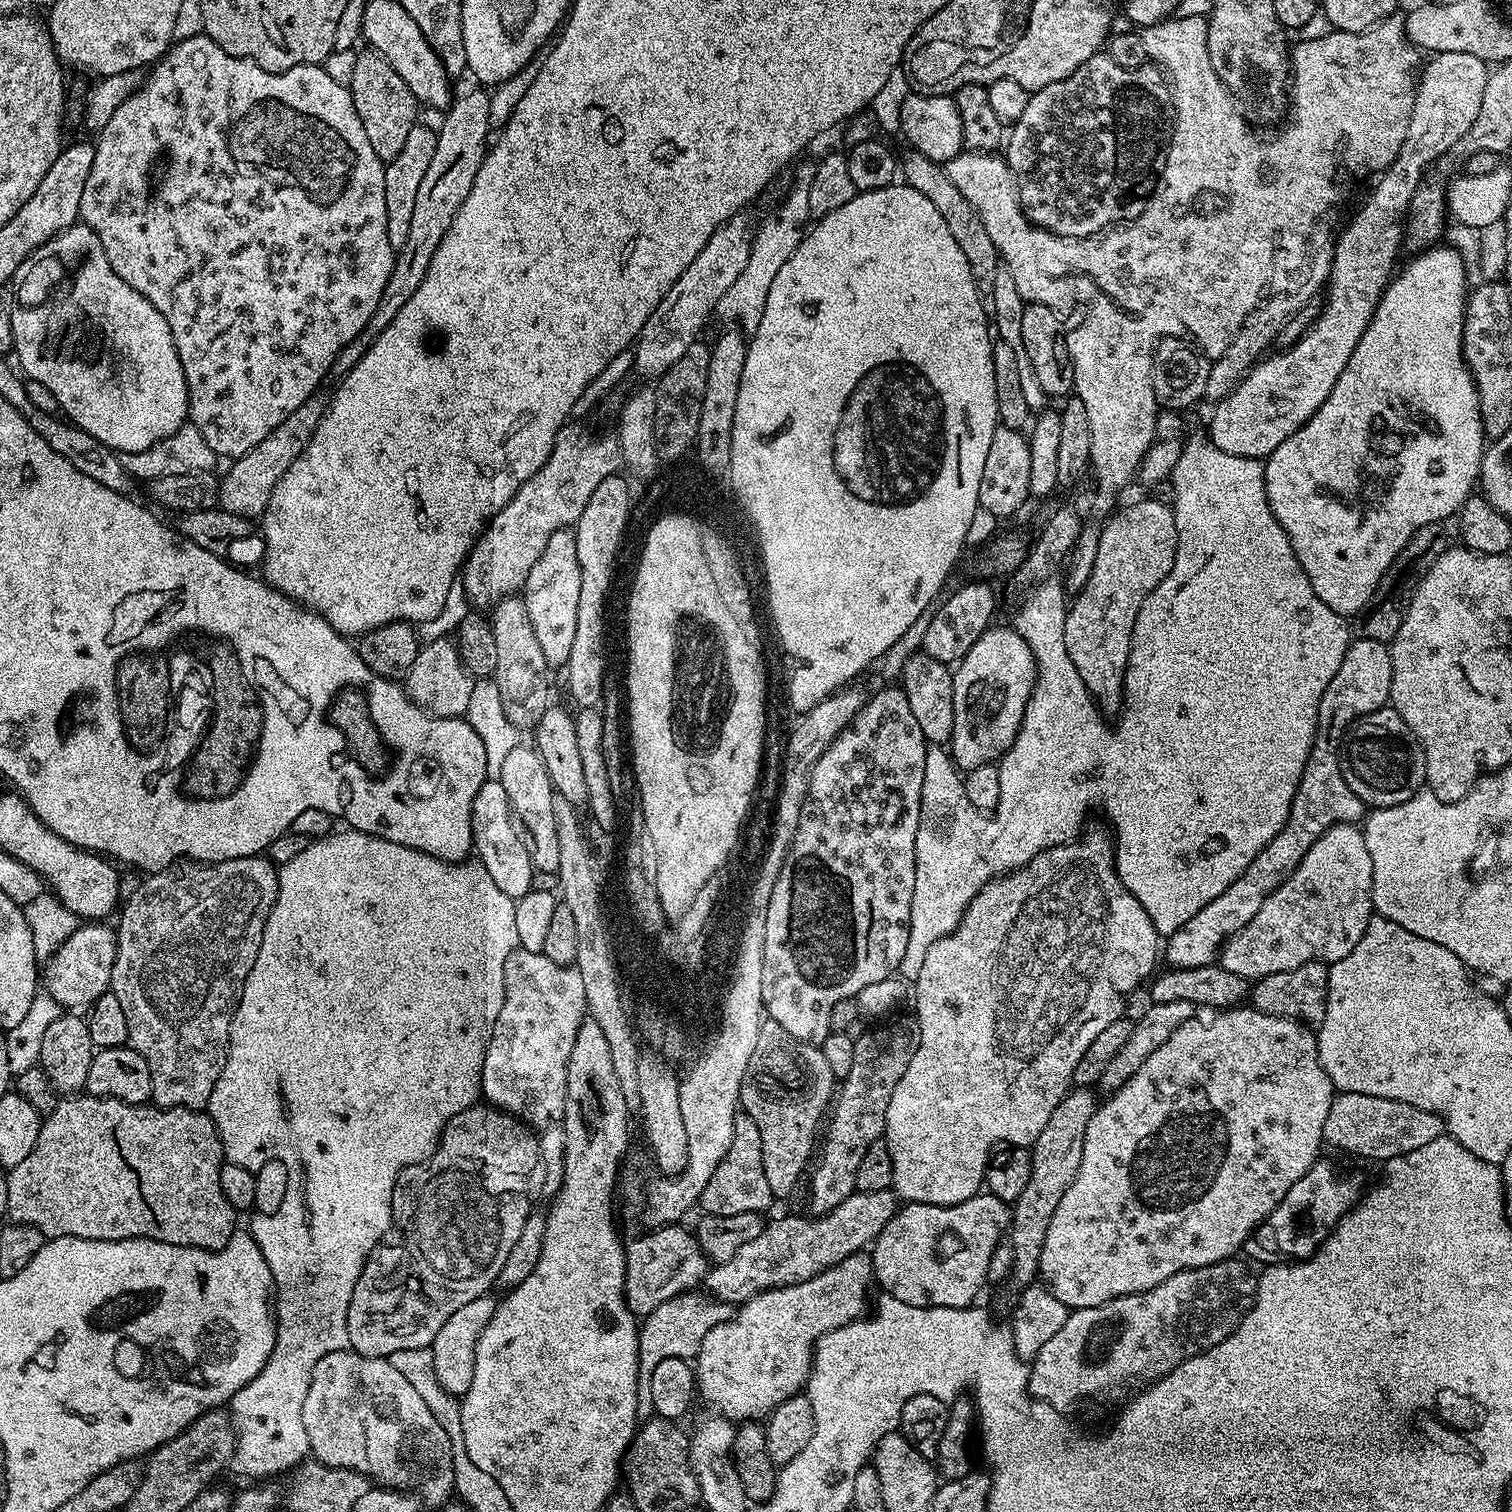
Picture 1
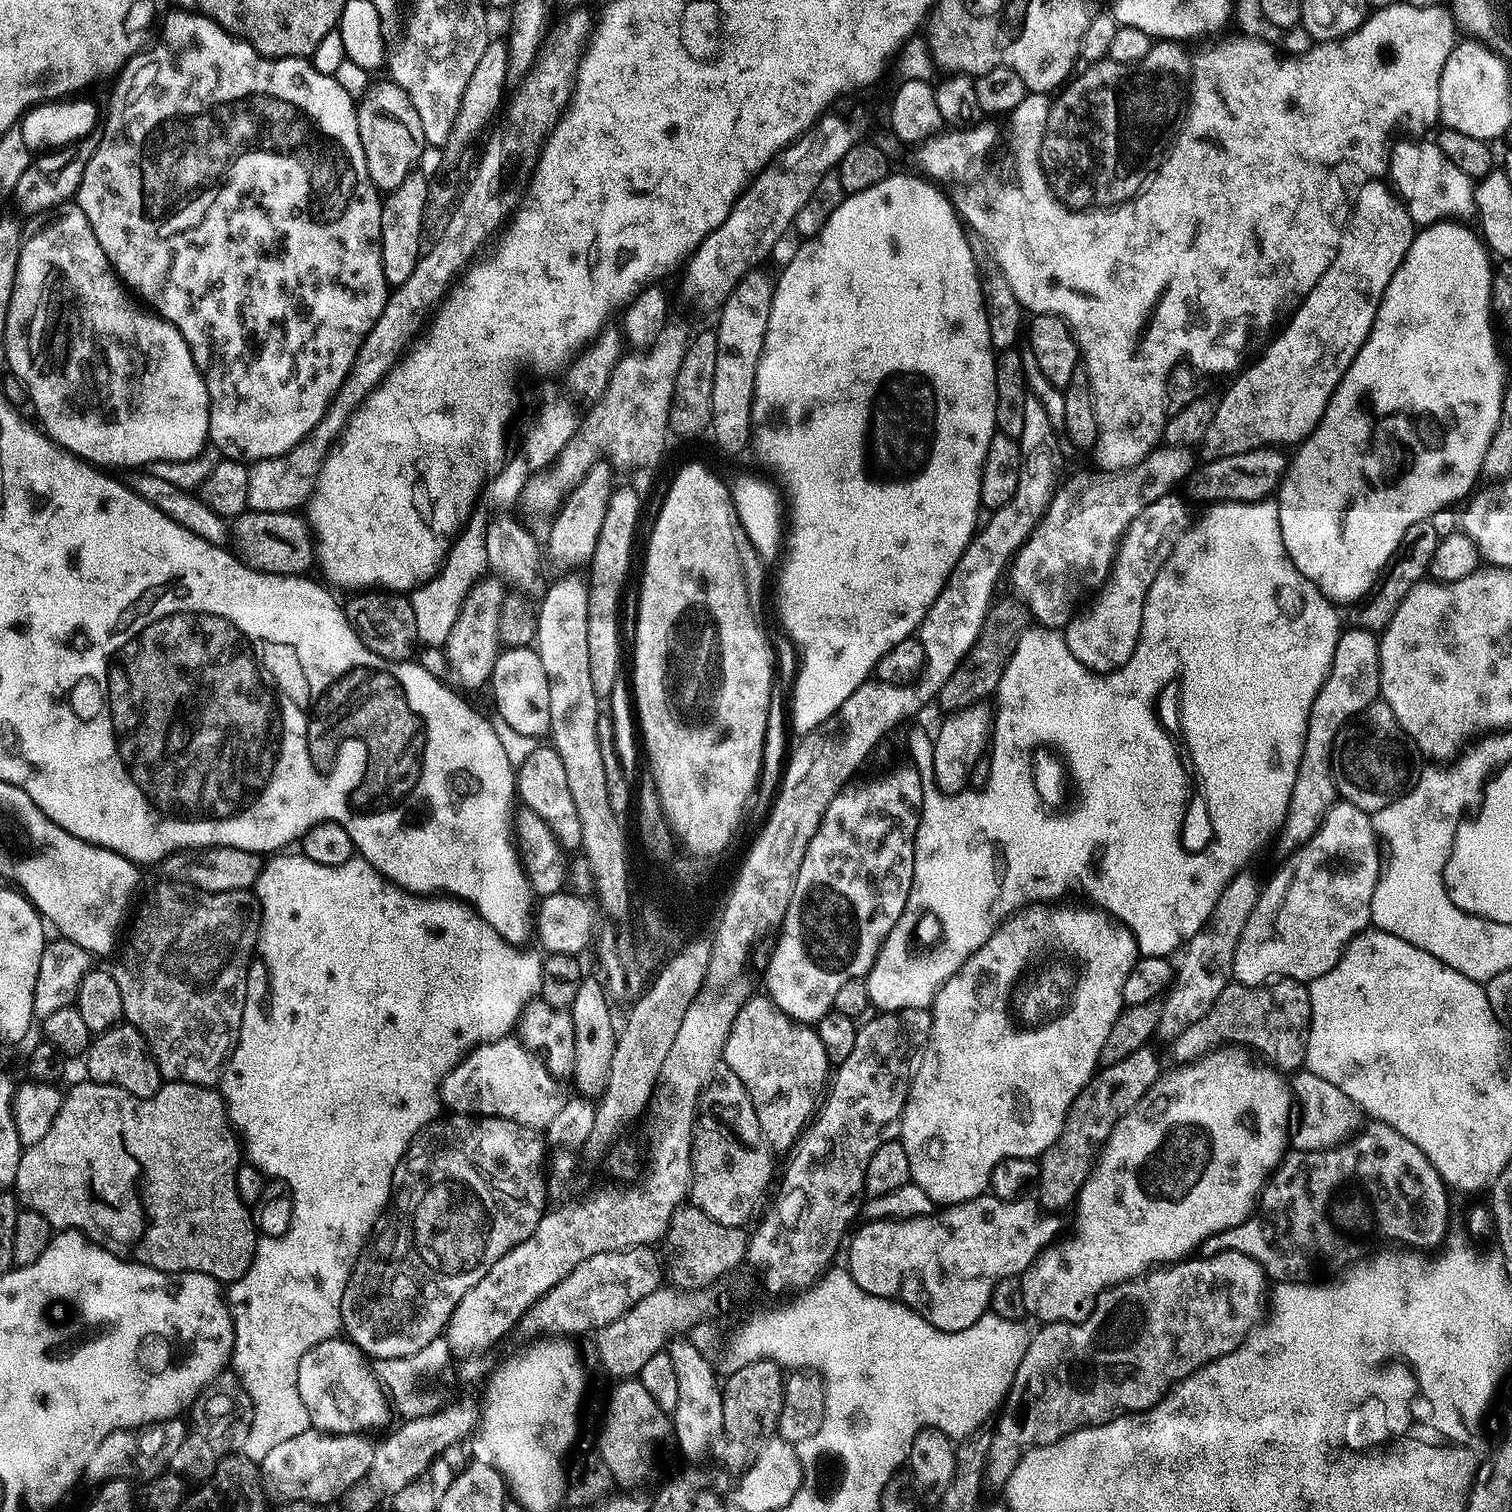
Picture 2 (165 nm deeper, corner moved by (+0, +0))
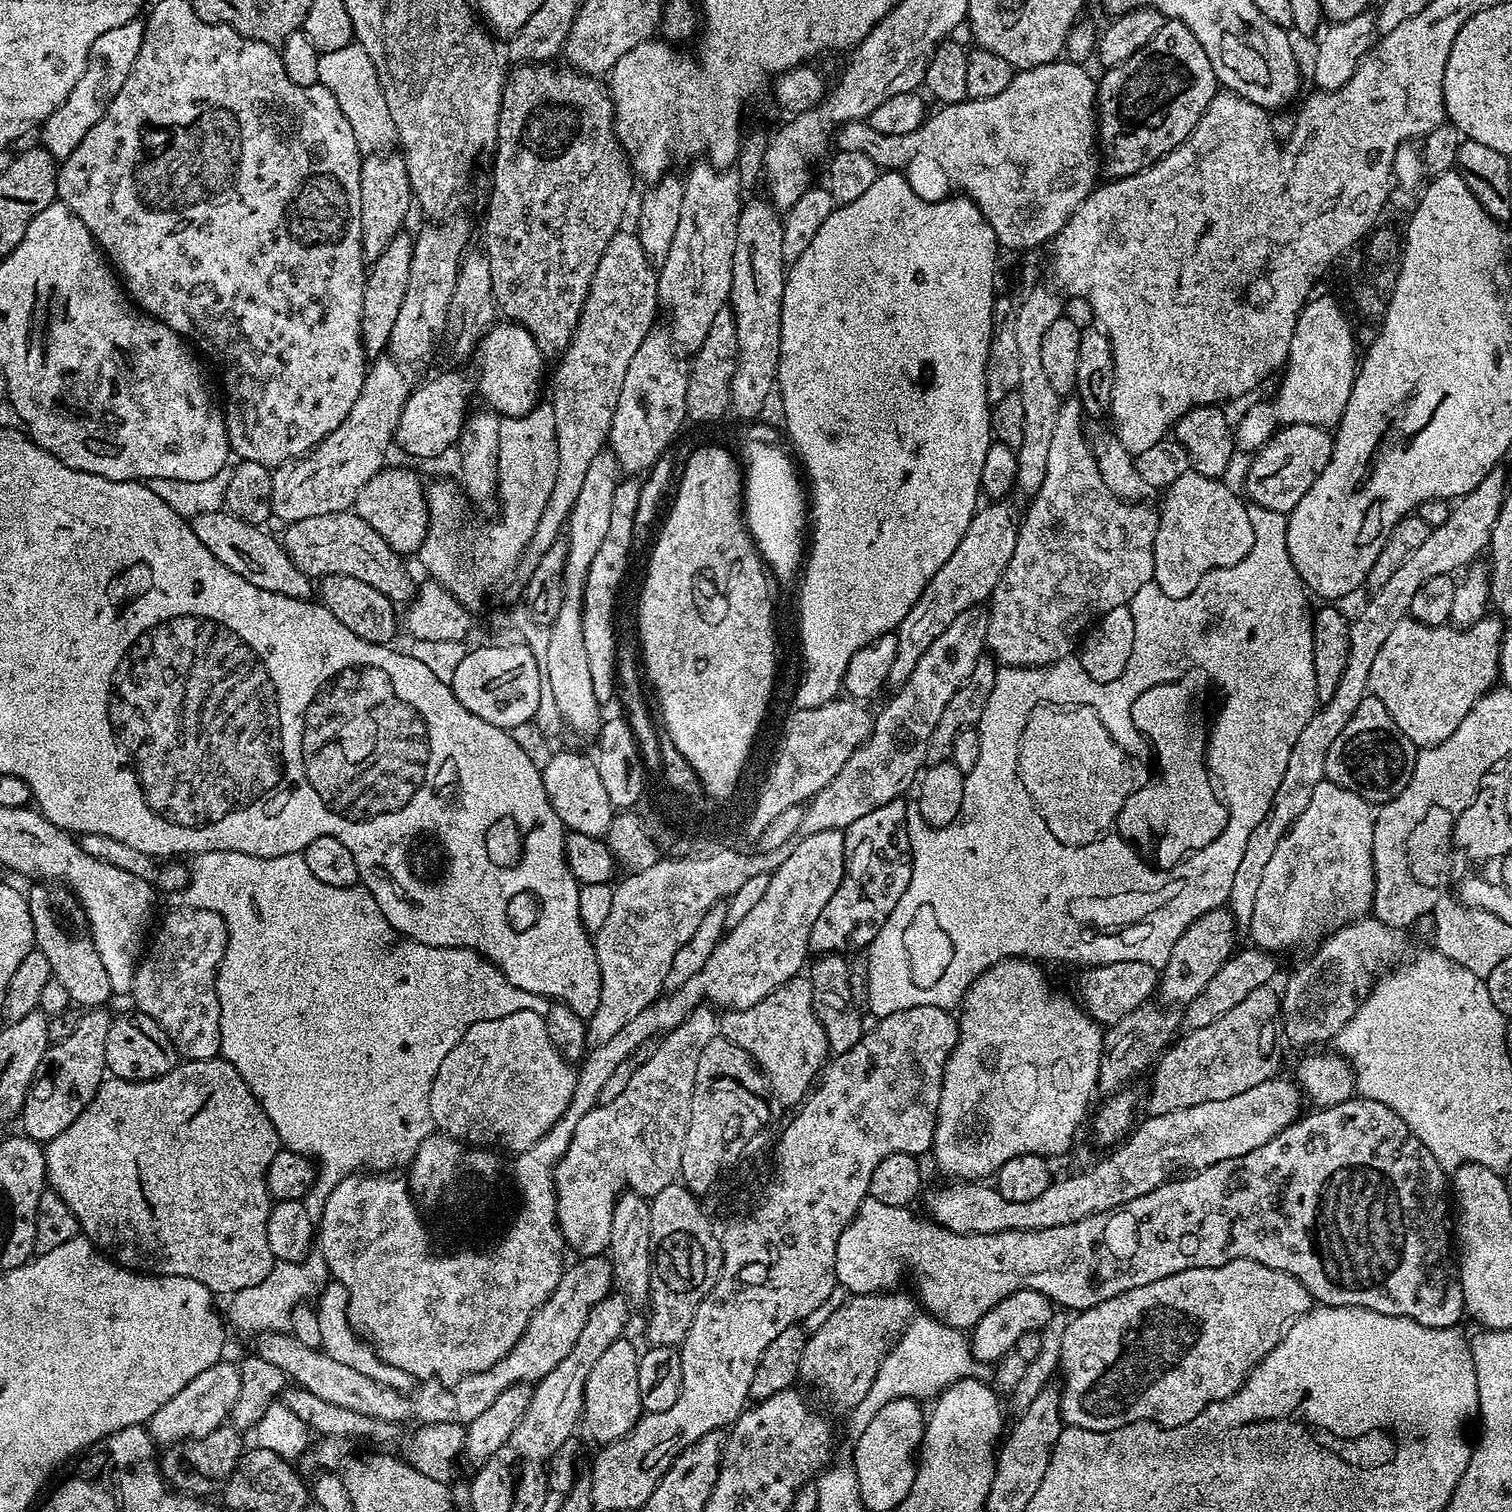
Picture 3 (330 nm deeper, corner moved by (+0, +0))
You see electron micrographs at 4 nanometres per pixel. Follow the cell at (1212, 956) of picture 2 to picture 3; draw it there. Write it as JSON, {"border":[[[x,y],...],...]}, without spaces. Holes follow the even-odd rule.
{"border":[[[1495,468],[1488,472],[1482,483],[1479,483],[1474,490],[1470,491],[1464,497],[1459,497],[1450,516],[1437,528],[1433,529],[1426,540],[1418,548],[1407,557],[1404,564],[1398,568],[1390,576],[1390,579],[1382,590],[1371,595],[1372,602],[1368,603],[1358,620],[1351,623],[1349,627],[1349,646],[1348,656],[1344,663],[1343,672],[1340,675],[1338,686],[1335,688],[1334,698],[1330,698],[1330,702],[1320,704],[1313,711],[1310,722],[1306,722],[1306,726],[1302,730],[1302,734],[1298,736],[1298,742],[1292,747],[1292,753],[1288,759],[1286,770],[1282,774],[1282,782],[1278,786],[1278,790],[1272,799],[1270,810],[1266,814],[1266,818],[1262,818],[1262,822],[1254,829],[1254,834],[1250,834],[1250,838],[1246,841],[1246,851],[1242,854],[1242,859],[1238,865],[1238,871],[1234,873],[1234,882],[1230,885],[1230,894],[1228,895],[1228,903],[1226,905],[1229,912],[1232,913],[1237,929],[1247,930],[1250,926],[1250,918],[1254,918],[1254,901],[1258,895],[1258,885],[1262,883],[1262,873],[1266,870],[1270,857],[1274,855],[1274,850],[1278,850],[1278,842],[1282,842],[1282,838],[1292,828],[1292,823],[1298,818],[1298,814],[1302,814],[1302,810],[1306,810],[1306,806],[1310,803],[1310,798],[1314,794],[1314,788],[1326,779],[1324,771],[1326,770],[1326,754],[1330,754],[1330,746],[1334,746],[1334,738],[1338,738],[1338,734],[1342,734],[1342,730],[1346,730],[1346,722],[1350,722],[1350,718],[1356,713],[1356,708],[1364,700],[1368,690],[1369,670],[1372,667],[1374,658],[1380,653],[1381,647],[1384,645],[1386,638],[1390,636],[1394,626],[1403,619],[1408,613],[1410,602],[1413,601],[1418,589],[1423,586],[1430,577],[1451,575],[1454,570],[1464,567],[1470,563],[1472,558],[1480,551],[1484,551],[1491,543],[1492,530],[1500,516],[1500,511],[1504,507],[1504,498],[1506,489],[1504,489],[1504,476],[1500,472],[1501,469]]]}

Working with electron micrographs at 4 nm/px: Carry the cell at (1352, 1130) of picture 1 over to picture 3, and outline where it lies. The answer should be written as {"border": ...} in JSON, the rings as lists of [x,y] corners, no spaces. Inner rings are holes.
{"border":[[[1273,1078],[1258,1086],[1250,1086],[1243,1094],[1234,1094],[1234,1098],[1222,1098],[1222,1102],[1202,1102],[1198,1106],[1186,1106],[1170,1114],[1148,1116],[1133,1127],[1130,1135],[1119,1146],[1113,1147],[1105,1160],[1097,1162],[1093,1168],[1080,1172],[1077,1176],[1068,1176],[1065,1180],[1053,1179],[1050,1187],[1042,1190],[1038,1198],[1031,1202],[1009,1202],[988,1182],[952,1182],[949,1188],[940,1188],[928,1200],[928,1212],[932,1223],[950,1230],[954,1234],[994,1234],[1006,1230],[1042,1230],[1050,1226],[1066,1226],[1078,1222],[1087,1216],[1098,1216],[1112,1208],[1122,1206],[1142,1194],[1150,1194],[1173,1175],[1175,1168],[1180,1170],[1199,1170],[1209,1168],[1212,1164],[1250,1154],[1258,1146],[1266,1146],[1282,1130],[1295,1124],[1302,1115],[1302,1093],[1291,1079]]]}

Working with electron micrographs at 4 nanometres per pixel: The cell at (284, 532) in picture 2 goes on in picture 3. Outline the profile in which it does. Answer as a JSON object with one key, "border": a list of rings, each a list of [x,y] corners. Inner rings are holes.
{"border":[[[355,510],[334,514],[314,514],[314,518],[293,520],[285,528],[288,529],[285,530],[284,536],[282,535],[282,543],[286,554],[290,562],[294,562],[294,566],[298,566],[298,570],[302,570],[302,574],[306,574],[309,578],[330,574],[358,578],[358,582],[366,582],[366,586],[374,586],[374,590],[386,594],[386,598],[390,598],[397,606],[407,605],[417,592],[417,581],[412,581],[412,576],[404,565],[405,557],[395,552],[386,542],[386,538],[382,538],[382,534],[378,534],[378,530],[374,530],[374,526],[370,526],[370,522],[363,520]]]}

